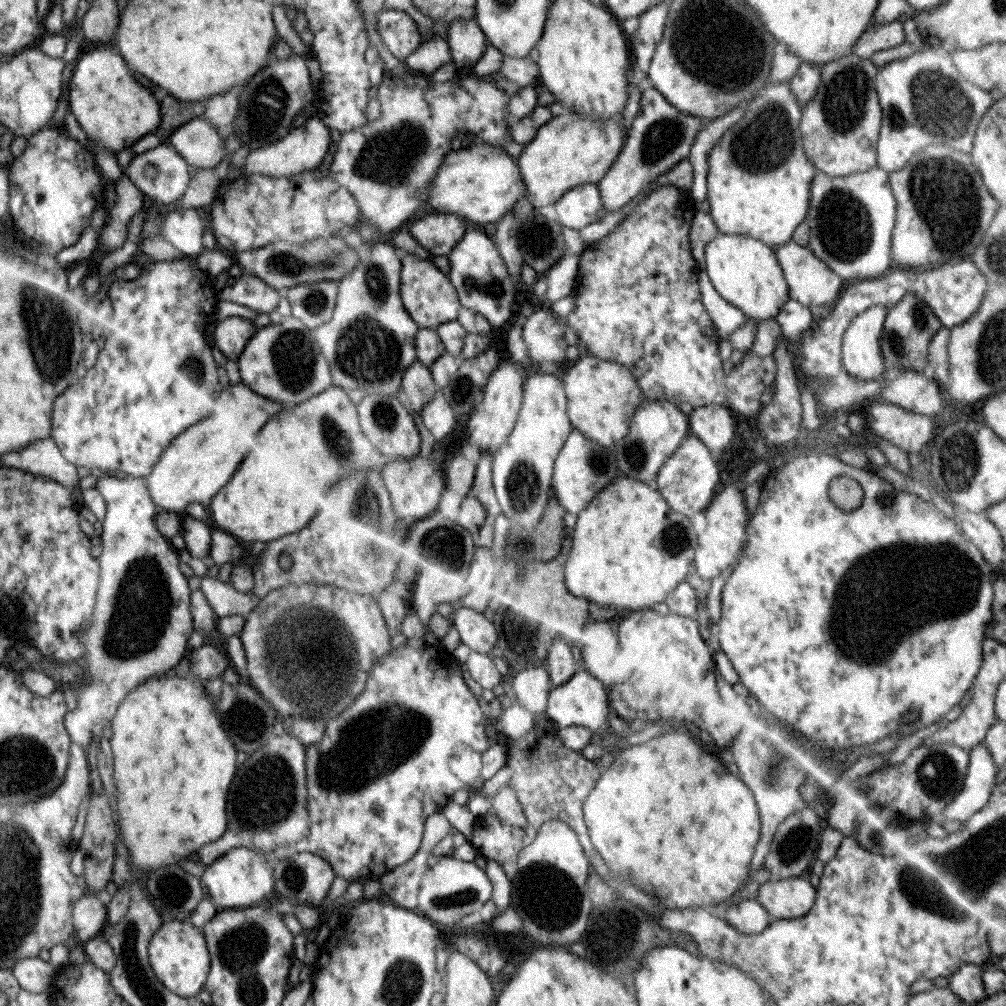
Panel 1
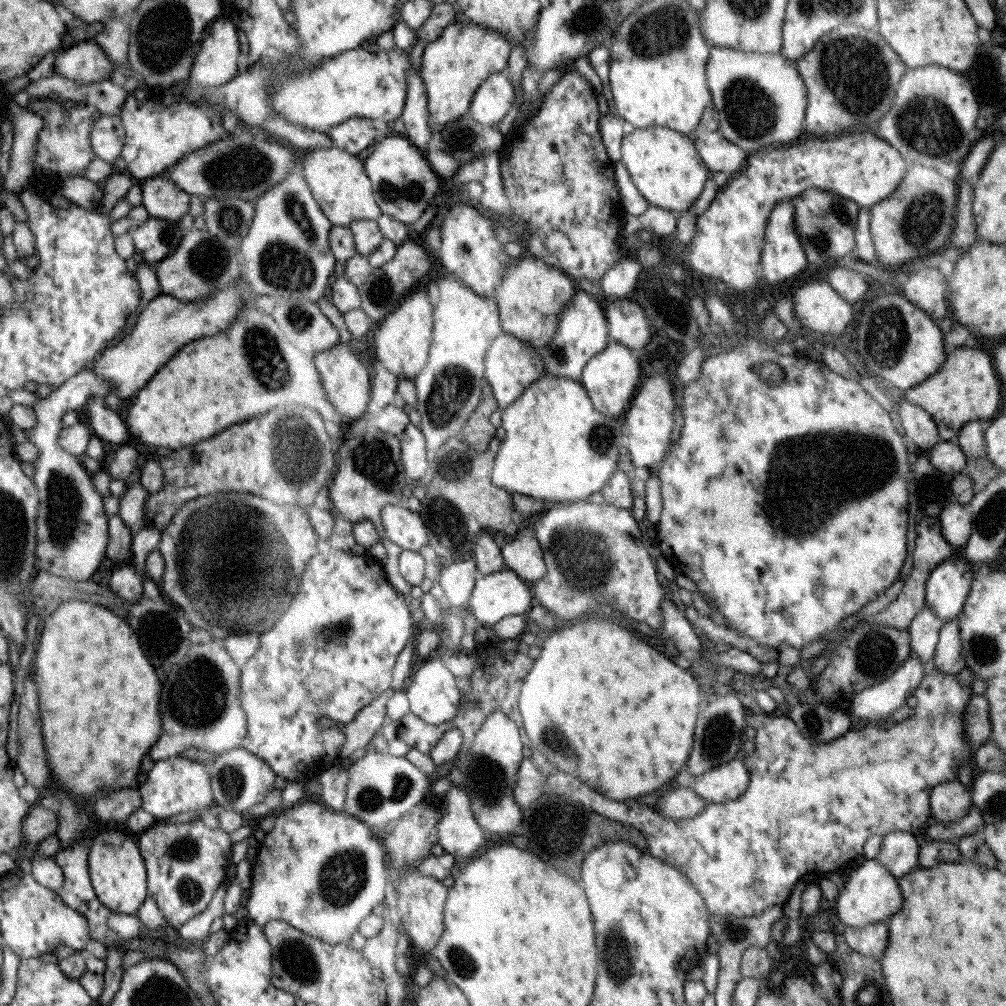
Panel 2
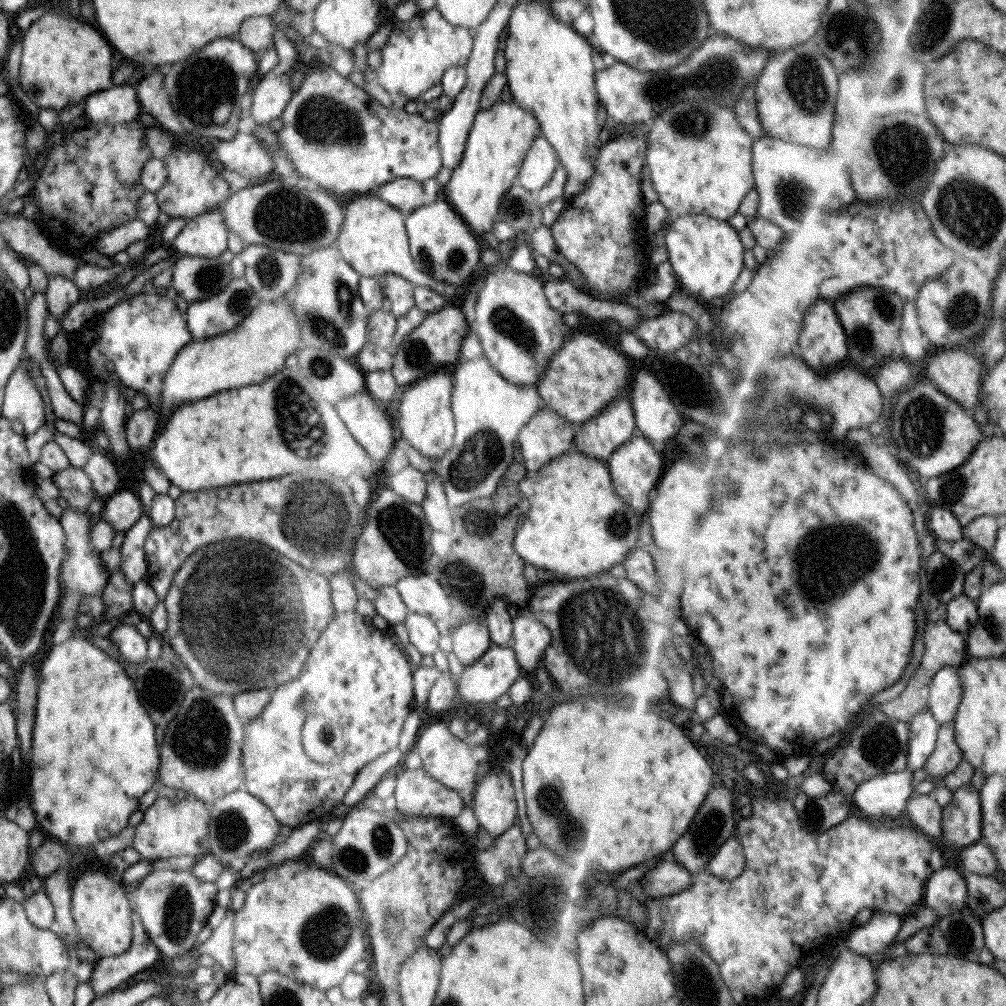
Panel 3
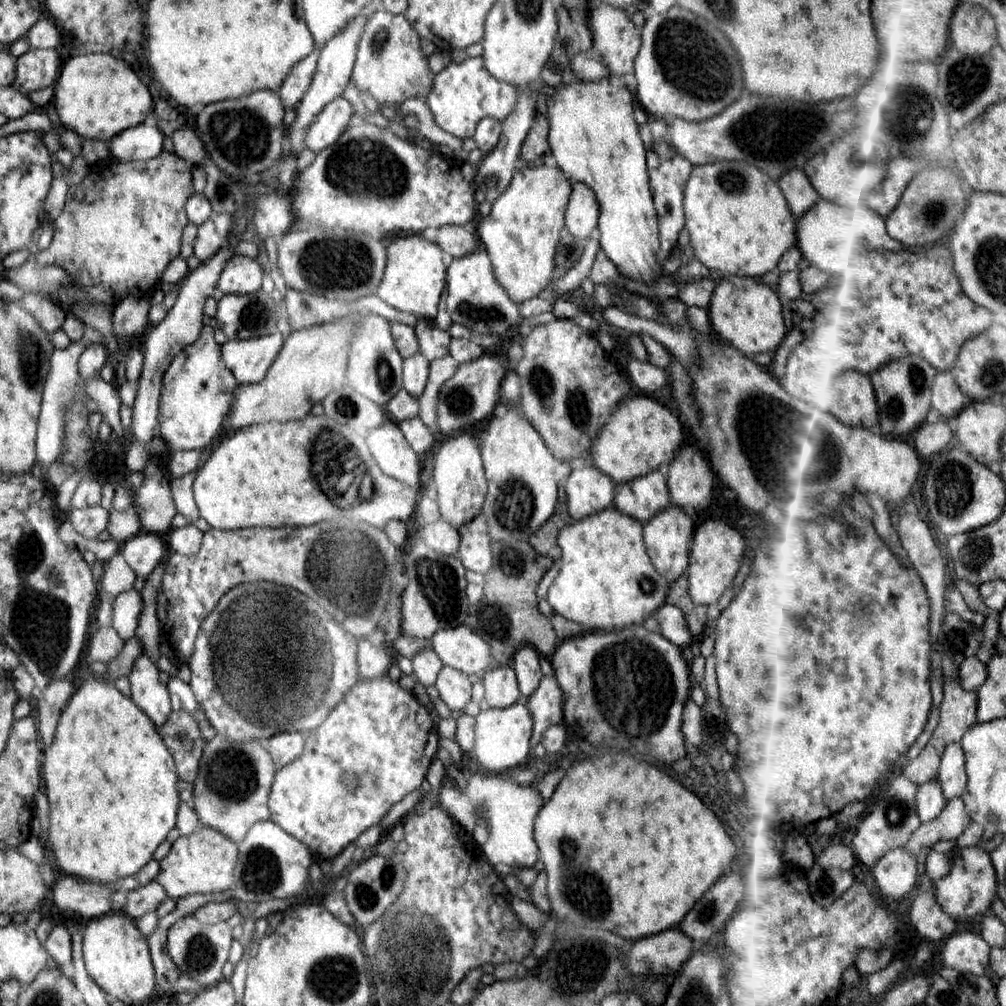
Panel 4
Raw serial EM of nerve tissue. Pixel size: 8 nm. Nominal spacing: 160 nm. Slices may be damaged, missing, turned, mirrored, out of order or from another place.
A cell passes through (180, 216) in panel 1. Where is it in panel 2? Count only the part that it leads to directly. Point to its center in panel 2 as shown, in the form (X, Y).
(108, 134)

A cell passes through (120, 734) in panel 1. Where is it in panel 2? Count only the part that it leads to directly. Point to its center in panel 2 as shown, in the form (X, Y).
(99, 701)

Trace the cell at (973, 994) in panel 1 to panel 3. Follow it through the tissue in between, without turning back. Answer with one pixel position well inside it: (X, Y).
(876, 936)

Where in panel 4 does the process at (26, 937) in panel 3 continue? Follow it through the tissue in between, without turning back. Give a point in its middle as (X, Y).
(12, 953)

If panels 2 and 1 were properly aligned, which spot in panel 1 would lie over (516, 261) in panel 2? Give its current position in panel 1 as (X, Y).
(597, 370)

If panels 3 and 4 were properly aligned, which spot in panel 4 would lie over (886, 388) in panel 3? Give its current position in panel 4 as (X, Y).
(918, 443)

